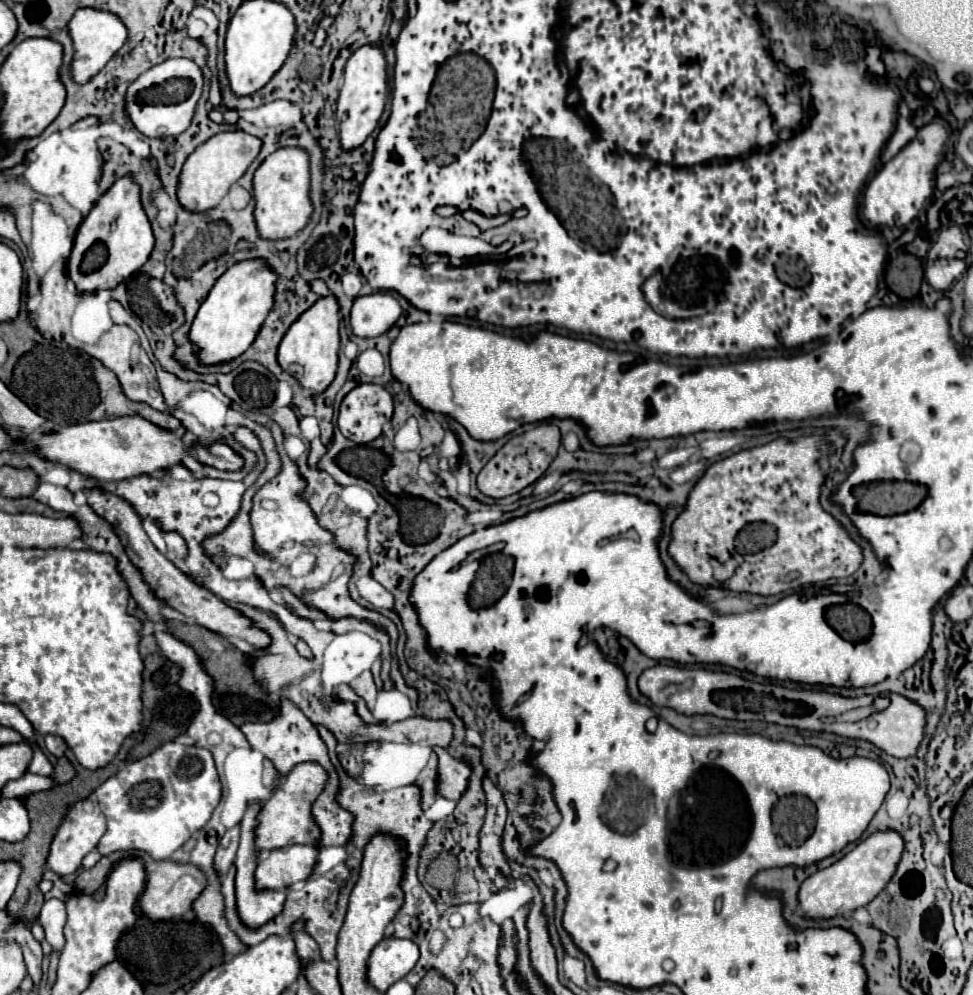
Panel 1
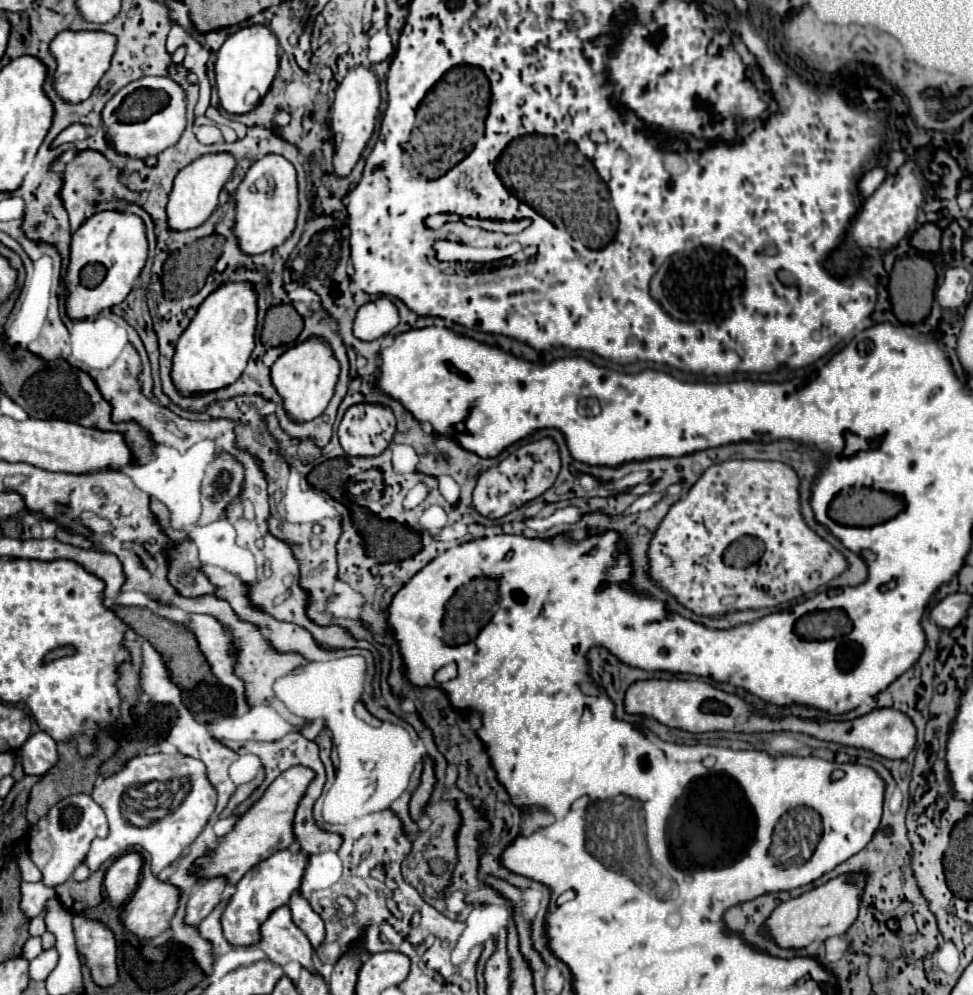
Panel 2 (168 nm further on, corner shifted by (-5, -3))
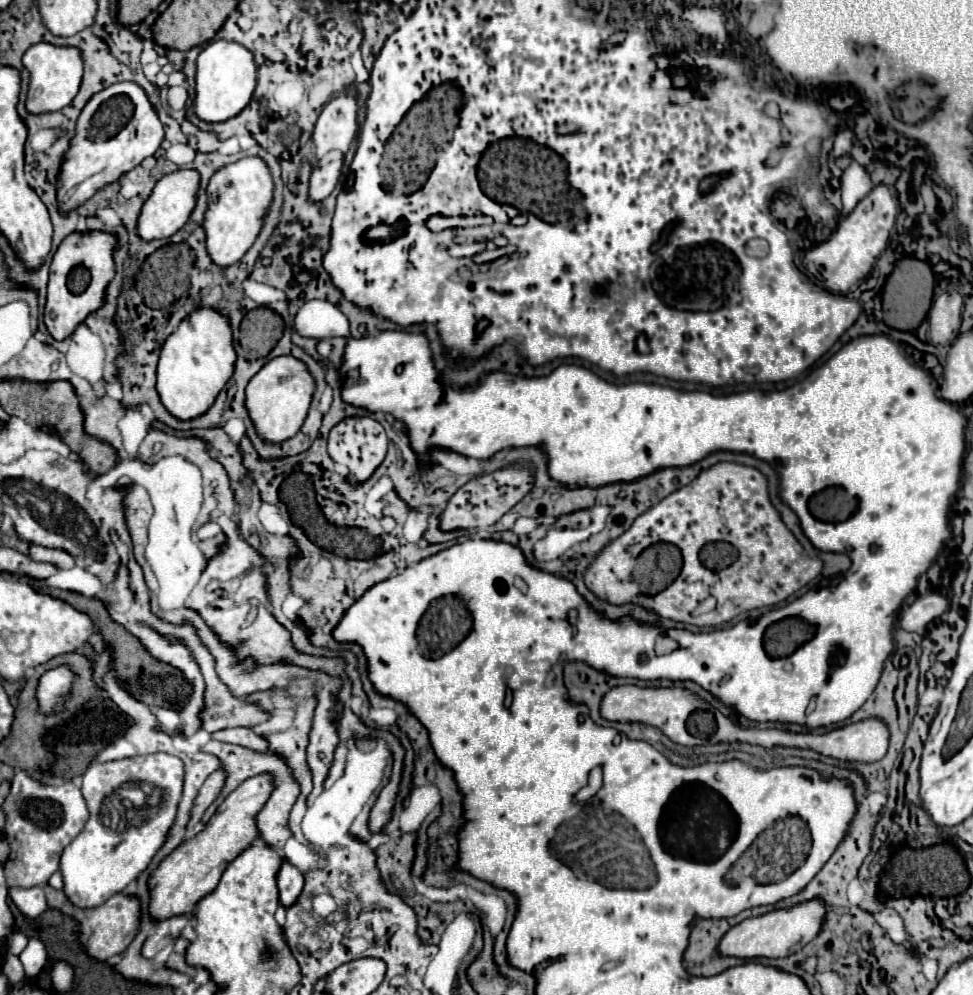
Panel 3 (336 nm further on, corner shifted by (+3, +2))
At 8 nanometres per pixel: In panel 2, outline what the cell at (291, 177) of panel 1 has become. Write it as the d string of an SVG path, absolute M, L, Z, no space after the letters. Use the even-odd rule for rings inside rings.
M265 155L255 161L235 193L235 205L235 235L247 255L265 253L285 243L295 231L299 213L299 187L293 163L281 155Z

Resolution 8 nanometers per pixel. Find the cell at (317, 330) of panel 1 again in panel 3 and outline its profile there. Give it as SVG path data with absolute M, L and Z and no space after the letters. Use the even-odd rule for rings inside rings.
M279 356L267 362L247 384L245 408L255 426L259 438L267 444L281 444L293 438L305 422L307 408L311 404L315 380L307 372L305 364L293 356Z

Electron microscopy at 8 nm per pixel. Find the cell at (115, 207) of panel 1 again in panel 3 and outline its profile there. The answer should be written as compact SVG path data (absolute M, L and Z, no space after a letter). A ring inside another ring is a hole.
M105 232L69 234L55 252L53 264L49 266L49 284L47 284L47 302L43 312L43 322L47 332L55 340L69 338L77 324L81 324L91 312L103 304L105 286L115 276L113 268L113 250L117 246L115 236Z

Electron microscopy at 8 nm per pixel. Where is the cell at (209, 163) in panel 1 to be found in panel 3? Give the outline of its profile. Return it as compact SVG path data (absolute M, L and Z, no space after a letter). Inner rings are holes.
M179 170L179 172L171 172L167 176L163 176L151 196L145 200L139 218L137 218L137 236L145 242L149 240L161 240L161 238L169 238L173 236L177 230L181 230L185 226L185 222L189 220L189 214L195 208L195 196L199 190L199 174L195 170Z

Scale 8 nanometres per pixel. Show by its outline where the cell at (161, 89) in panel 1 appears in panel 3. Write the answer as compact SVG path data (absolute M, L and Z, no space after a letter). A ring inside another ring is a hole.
M119 82L97 92L97 96L91 96L89 104L85 104L77 118L75 134L69 140L69 148L61 162L57 186L61 216L67 216L71 210L85 204L97 190L119 180L125 172L153 156L153 152L161 146L161 140L163 124L137 84Z

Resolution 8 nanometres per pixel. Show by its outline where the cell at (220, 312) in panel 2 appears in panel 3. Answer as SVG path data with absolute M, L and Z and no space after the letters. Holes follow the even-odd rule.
M213 308L195 310L179 324L161 348L155 384L161 404L177 420L193 420L203 416L231 378L235 358L237 354L233 350L233 336L227 318Z

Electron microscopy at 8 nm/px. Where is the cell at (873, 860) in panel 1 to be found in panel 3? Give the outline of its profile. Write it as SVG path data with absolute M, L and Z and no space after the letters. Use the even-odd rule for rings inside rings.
M813 900L807 904L793 906L789 910L773 910L769 914L749 918L737 926L733 926L723 940L719 942L721 956L735 956L735 958L781 958L795 954L807 942L811 942L825 920L825 906L821 900Z

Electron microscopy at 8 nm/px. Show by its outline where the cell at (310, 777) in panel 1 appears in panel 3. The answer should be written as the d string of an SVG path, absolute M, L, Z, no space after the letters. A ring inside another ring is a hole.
M259 774L259 776L245 780L235 792L231 792L223 800L223 804L217 808L217 812L205 824L205 830L201 830L195 838L187 840L185 844L177 846L169 856L165 856L159 862L159 866L151 872L151 876L147 880L147 884L149 884L147 912L149 912L151 920L161 922L161 920L167 920L173 916L193 914L199 898L213 892L225 866L231 860L235 860L245 848L249 848L251 842L257 840L255 816L267 802L271 790L273 790L273 786L271 786L269 774Z

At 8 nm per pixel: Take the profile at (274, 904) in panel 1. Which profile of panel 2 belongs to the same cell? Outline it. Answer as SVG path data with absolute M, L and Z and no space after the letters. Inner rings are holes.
M287 905L277 907L261 923L259 947L277 965L287 965L291 961L297 961L303 969L309 969L309 973L317 973L313 961L315 949L311 947L305 933L297 929L295 923L291 921L291 909Z

